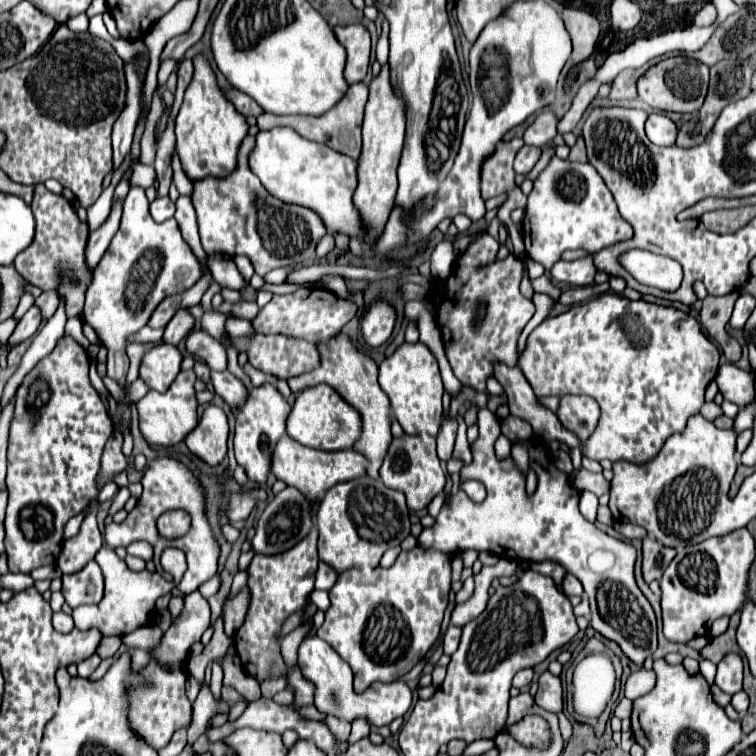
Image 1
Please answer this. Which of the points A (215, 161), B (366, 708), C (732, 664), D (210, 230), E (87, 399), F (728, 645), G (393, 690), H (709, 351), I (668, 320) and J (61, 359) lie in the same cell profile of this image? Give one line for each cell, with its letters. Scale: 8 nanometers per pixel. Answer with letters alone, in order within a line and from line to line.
A
B G
C
D
E J
F
H I

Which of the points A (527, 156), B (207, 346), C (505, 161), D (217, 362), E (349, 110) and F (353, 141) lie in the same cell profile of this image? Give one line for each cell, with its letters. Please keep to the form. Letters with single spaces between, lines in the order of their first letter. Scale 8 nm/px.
A
B D
C
E F

